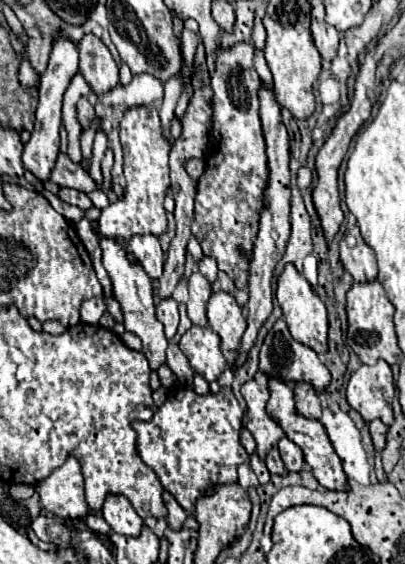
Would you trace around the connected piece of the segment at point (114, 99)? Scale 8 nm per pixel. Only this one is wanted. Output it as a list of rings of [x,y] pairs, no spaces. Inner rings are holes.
[[[139,74],[139,76],[133,76],[129,86],[125,86],[125,88],[117,86],[117,88],[101,94],[99,102],[107,104],[107,106],[131,108],[131,106],[143,104],[143,106],[159,108],[163,102],[163,82],[151,74]]]

